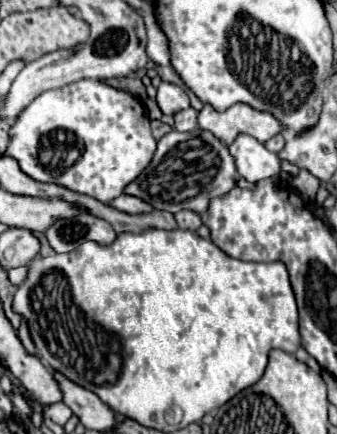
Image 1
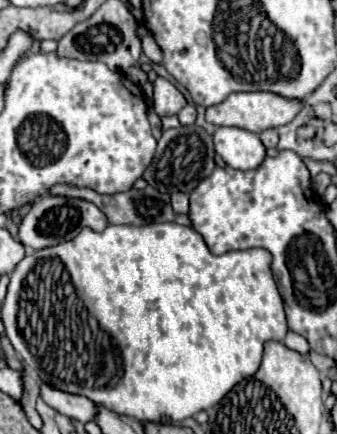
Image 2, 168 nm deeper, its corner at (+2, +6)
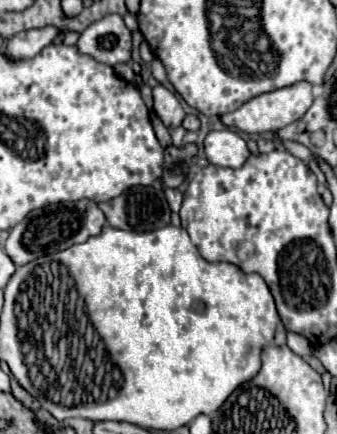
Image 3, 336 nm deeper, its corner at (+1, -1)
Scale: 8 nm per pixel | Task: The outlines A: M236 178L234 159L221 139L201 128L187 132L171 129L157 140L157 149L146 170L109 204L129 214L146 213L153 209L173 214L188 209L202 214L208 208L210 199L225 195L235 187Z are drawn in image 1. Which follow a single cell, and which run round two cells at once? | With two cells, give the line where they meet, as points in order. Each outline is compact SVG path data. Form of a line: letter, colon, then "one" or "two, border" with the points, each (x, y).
A: two, border (124, 192), (139, 196), (153, 208)

